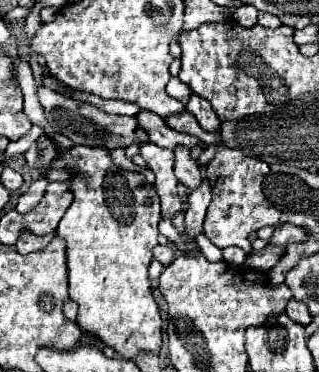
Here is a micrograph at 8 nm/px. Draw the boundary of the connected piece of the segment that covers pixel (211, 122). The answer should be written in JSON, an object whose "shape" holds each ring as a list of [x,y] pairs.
{"shape":[[[192,93],[190,99],[188,99],[188,103],[186,103],[186,111],[190,111],[198,119],[198,123],[200,123],[202,129],[206,129],[206,131],[218,131],[220,121],[218,121],[218,117],[216,117],[210,101],[206,101],[206,99],[202,99],[202,97],[198,97],[198,95]]]}

